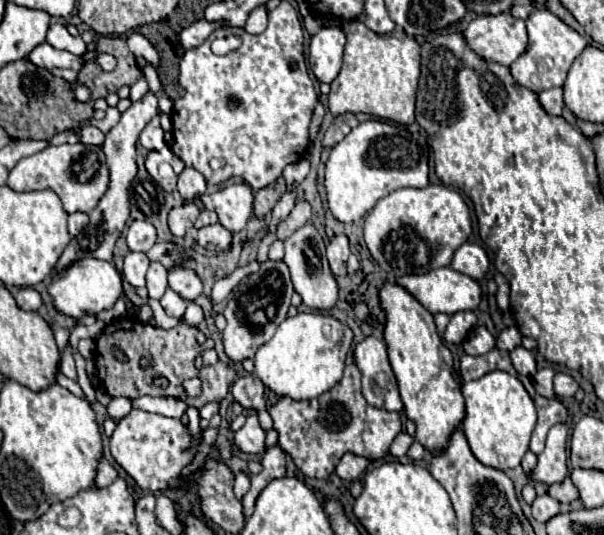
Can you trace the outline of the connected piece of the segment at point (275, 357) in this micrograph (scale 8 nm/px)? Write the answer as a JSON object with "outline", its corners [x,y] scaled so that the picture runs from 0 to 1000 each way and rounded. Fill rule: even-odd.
{"outline":[[[522,581],[492,585],[488,593],[472,596],[459,611],[459,622],[425,652],[419,671],[419,701],[462,742],[482,742],[488,750],[528,742],[565,708],[581,637],[581,615],[555,593]]]}

